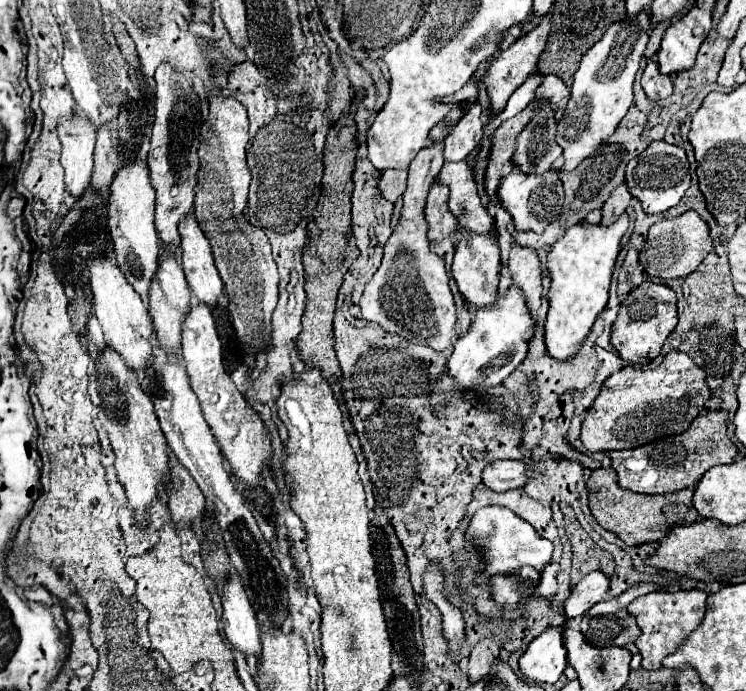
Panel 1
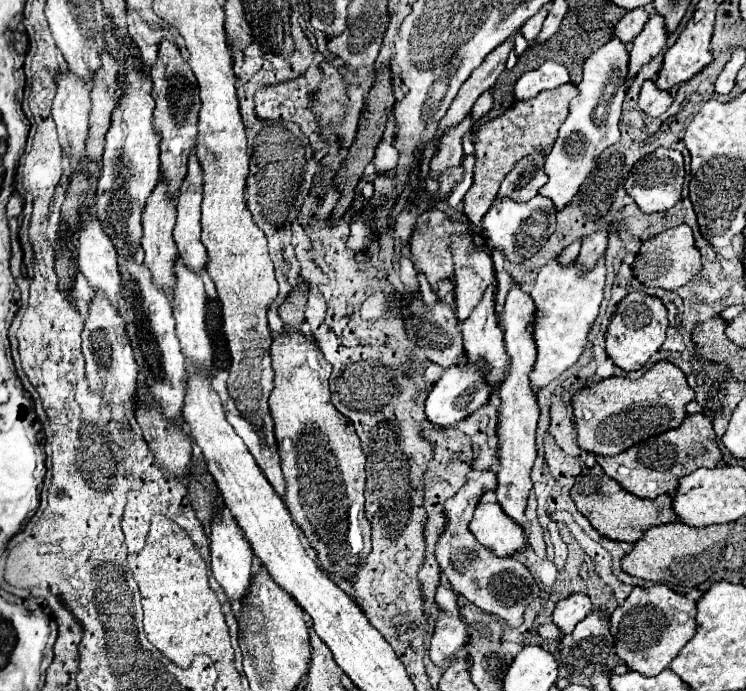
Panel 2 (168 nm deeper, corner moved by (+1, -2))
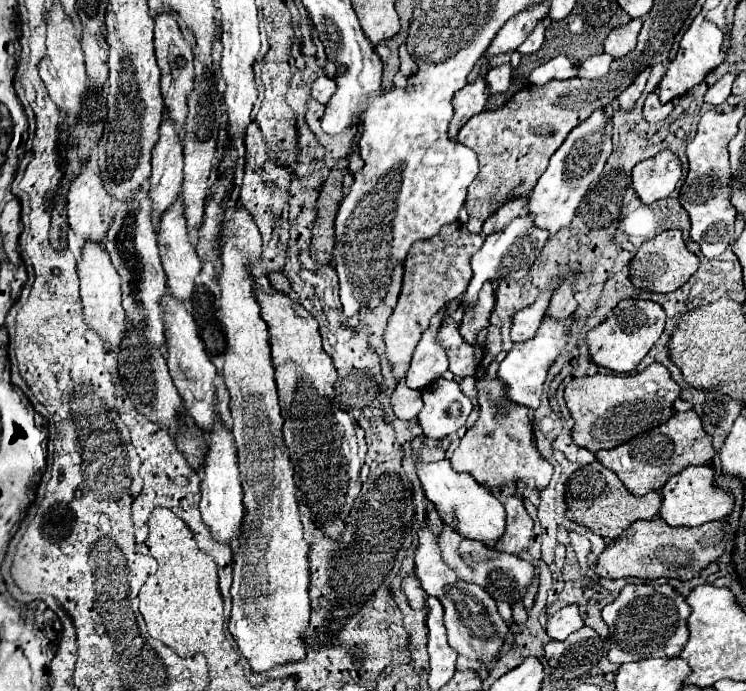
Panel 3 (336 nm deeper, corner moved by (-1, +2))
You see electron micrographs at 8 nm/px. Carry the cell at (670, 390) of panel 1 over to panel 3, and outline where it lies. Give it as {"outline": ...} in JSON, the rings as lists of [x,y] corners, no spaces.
{"outline":[[[650,364],[638,374],[594,374],[572,378],[564,388],[564,400],[574,418],[572,440],[590,450],[610,450],[622,442],[660,426],[672,414],[672,402],[680,396],[678,384],[670,378],[670,372],[662,364]]]}

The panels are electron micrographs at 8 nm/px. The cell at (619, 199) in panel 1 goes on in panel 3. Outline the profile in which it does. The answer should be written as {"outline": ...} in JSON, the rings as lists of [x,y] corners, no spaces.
{"outline":[[[574,274],[566,284],[562,284],[554,294],[552,294],[552,298],[550,298],[550,306],[546,308],[546,316],[548,318],[552,318],[552,320],[556,320],[556,318],[568,318],[568,316],[572,316],[574,314],[574,310],[576,310],[576,300],[574,300],[574,280],[576,280],[578,276]]]}

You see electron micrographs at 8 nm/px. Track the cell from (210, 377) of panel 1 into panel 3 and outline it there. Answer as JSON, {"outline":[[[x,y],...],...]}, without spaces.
{"outline":[[[182,194],[170,206],[170,210],[166,210],[162,214],[162,220],[160,220],[160,226],[158,226],[158,248],[160,248],[160,260],[162,260],[162,266],[164,266],[164,272],[166,272],[166,280],[168,280],[168,290],[174,296],[178,296],[180,300],[190,300],[190,296],[194,292],[194,278],[198,276],[202,264],[200,264],[200,260],[196,256],[196,250],[194,250],[194,246],[190,244],[190,238],[188,238]]]}

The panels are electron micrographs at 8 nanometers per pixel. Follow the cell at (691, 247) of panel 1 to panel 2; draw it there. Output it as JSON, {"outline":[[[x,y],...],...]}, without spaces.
{"outline":[[[680,224],[676,228],[664,230],[652,238],[648,238],[640,252],[636,254],[636,260],[632,264],[634,278],[640,280],[644,286],[656,286],[656,288],[666,288],[666,290],[678,290],[684,286],[688,280],[692,280],[702,268],[700,262],[700,250],[696,248],[692,228],[688,224]]]}

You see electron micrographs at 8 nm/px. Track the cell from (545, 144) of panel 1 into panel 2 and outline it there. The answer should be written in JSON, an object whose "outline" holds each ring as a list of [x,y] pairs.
{"outline":[[[534,152],[532,156],[526,156],[514,164],[514,168],[506,174],[498,196],[512,198],[518,202],[526,202],[538,194],[538,190],[546,184],[546,172],[544,172],[544,152]]]}

